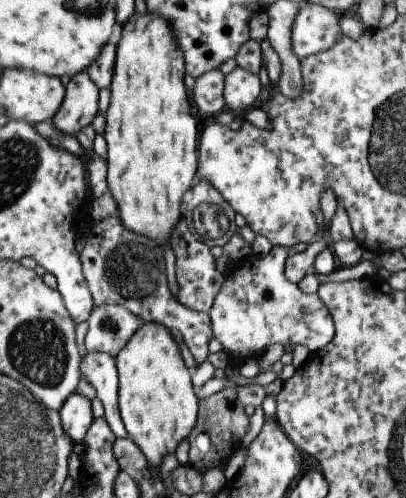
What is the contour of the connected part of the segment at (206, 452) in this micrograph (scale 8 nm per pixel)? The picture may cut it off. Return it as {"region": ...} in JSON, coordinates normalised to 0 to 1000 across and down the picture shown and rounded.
{"region":[[[579,775],[554,779],[488,805],[480,857],[463,884],[463,930],[498,950],[525,938],[554,940],[559,926],[594,896],[599,876],[611,863],[611,839],[581,799]]]}

